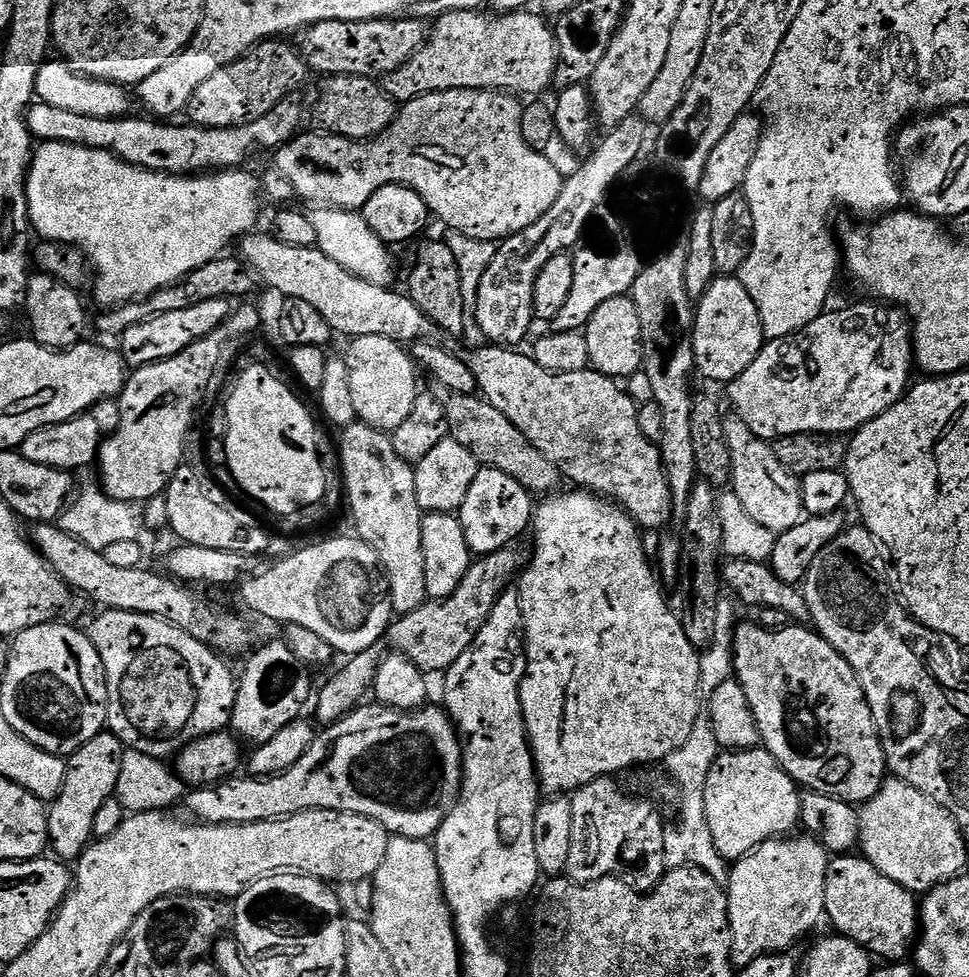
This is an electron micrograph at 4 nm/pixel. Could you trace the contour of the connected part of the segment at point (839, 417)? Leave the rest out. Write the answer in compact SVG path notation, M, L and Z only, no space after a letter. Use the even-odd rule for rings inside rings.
M880 302L868 303L872 304L856 304L853 308L840 308L837 312L825 310L825 312L811 324L810 331L807 334L797 334L787 336L786 338L778 338L777 340L768 340L764 348L758 354L758 358L754 358L752 365L749 366L737 380L733 380L731 384L727 385L726 392L728 392L729 398L732 399L733 406L736 407L735 415L742 422L746 422L746 426L750 426L750 430L758 439L775 442L782 436L802 434L803 432L852 434L855 433L857 428L868 424L874 418L886 414L886 410L890 410L890 406L894 406L902 399L904 393L907 392L910 387L908 375L914 372L913 325L910 323L909 317L905 315L899 307L888 307Z

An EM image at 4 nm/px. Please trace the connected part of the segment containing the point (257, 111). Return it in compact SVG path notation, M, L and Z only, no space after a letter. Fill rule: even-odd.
M280 38L264 40L251 52L247 52L243 58L218 70L218 74L214 74L209 81L204 82L196 91L195 103L190 108L191 123L201 128L237 128L250 122L258 122L258 118L270 114L270 110L274 110L274 106L278 106L278 102L296 94L296 91L307 82L308 76L310 77L310 69L304 59L300 57L299 51L293 45L291 48L290 45L284 43L288 42Z

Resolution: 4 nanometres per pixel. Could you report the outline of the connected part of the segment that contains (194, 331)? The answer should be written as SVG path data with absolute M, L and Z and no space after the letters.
M211 300L198 302L186 310L170 310L170 314L151 316L146 322L132 326L119 337L118 351L129 369L145 368L154 362L162 362L174 358L174 354L182 354L194 342L206 338L215 328L228 321L234 308L228 300Z

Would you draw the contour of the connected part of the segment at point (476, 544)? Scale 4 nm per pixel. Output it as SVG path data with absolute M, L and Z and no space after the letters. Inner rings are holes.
M484 466L474 478L474 486L460 507L458 519L464 527L470 551L477 557L489 556L492 552L515 545L516 539L527 528L529 531L534 520L534 496L510 474L502 474L502 470Z

